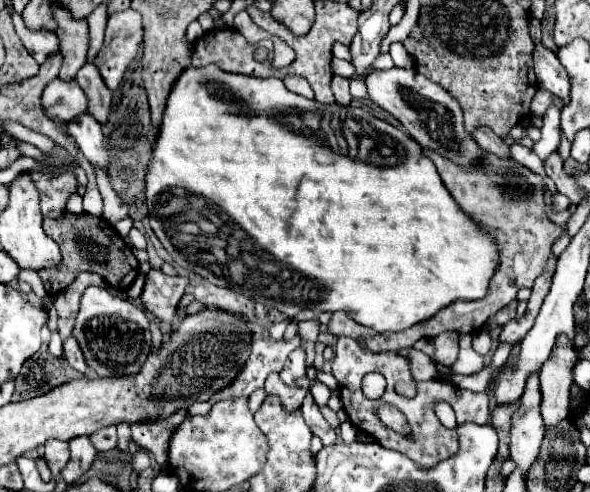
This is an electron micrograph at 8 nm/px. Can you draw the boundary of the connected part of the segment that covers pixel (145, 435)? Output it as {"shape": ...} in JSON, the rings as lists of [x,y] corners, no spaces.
{"shape":[[[178,410],[174,414],[176,422],[170,422],[170,420],[164,420],[164,422],[158,422],[156,426],[150,426],[146,422],[138,422],[136,426],[132,426],[132,442],[144,450],[144,452],[150,452],[154,456],[154,460],[158,462],[160,468],[164,468],[168,464],[168,438],[172,436],[172,428],[180,422],[184,422],[186,418],[186,412]]]}

